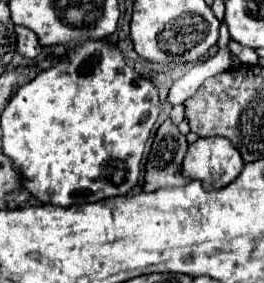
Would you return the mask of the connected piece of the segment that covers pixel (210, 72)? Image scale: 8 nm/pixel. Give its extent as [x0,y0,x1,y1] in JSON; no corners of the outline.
[168,24,232,106]

